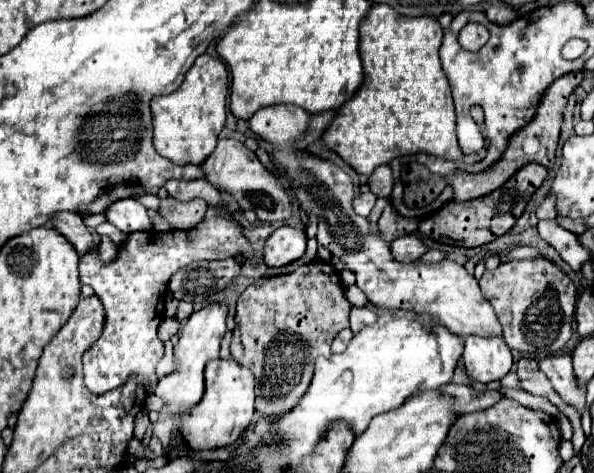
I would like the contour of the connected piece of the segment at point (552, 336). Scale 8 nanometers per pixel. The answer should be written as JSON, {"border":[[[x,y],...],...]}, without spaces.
{"border":[[[547,258],[511,260],[493,272],[485,270],[479,286],[499,316],[509,348],[541,356],[553,354],[569,342],[571,318],[577,304],[577,286],[559,264]]]}

